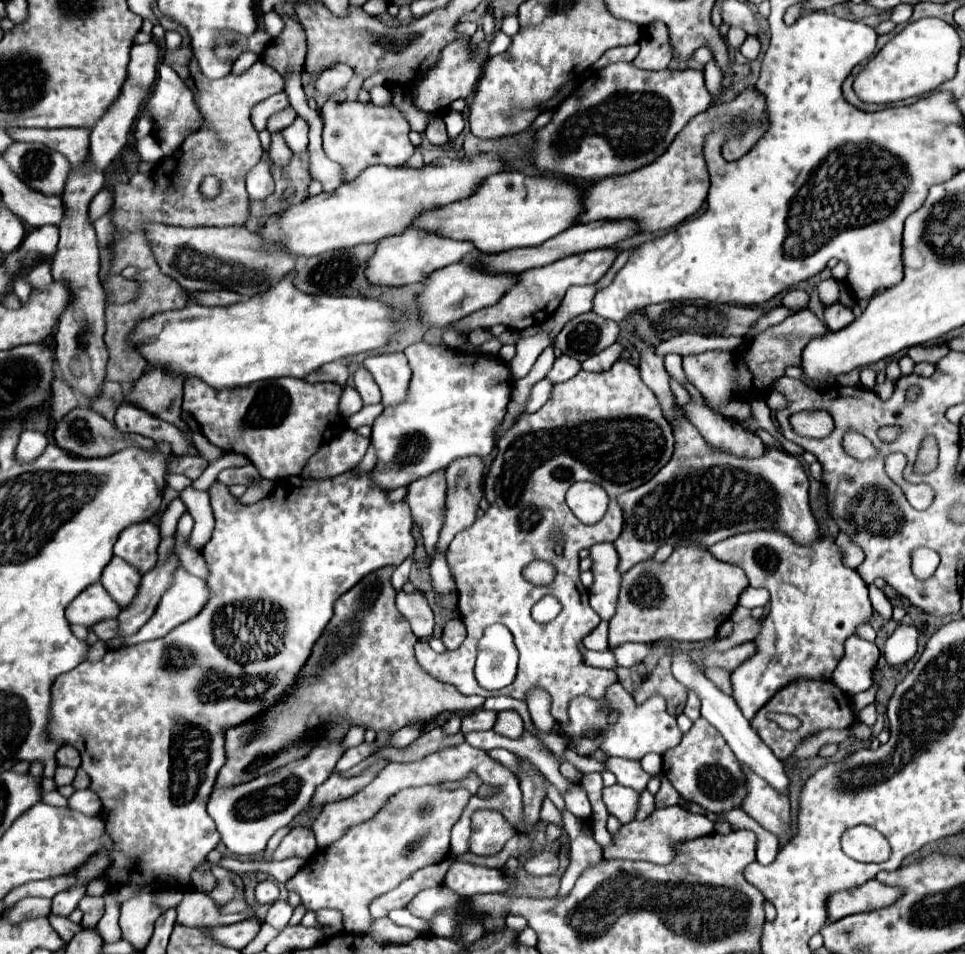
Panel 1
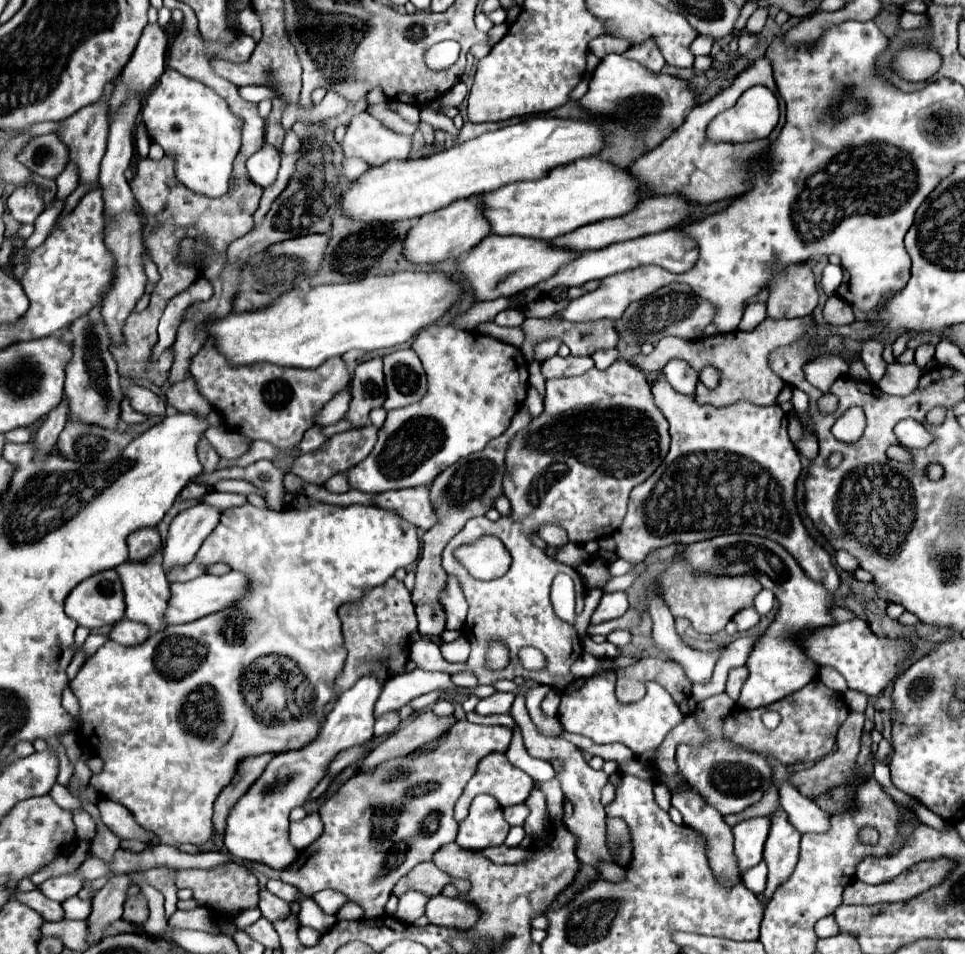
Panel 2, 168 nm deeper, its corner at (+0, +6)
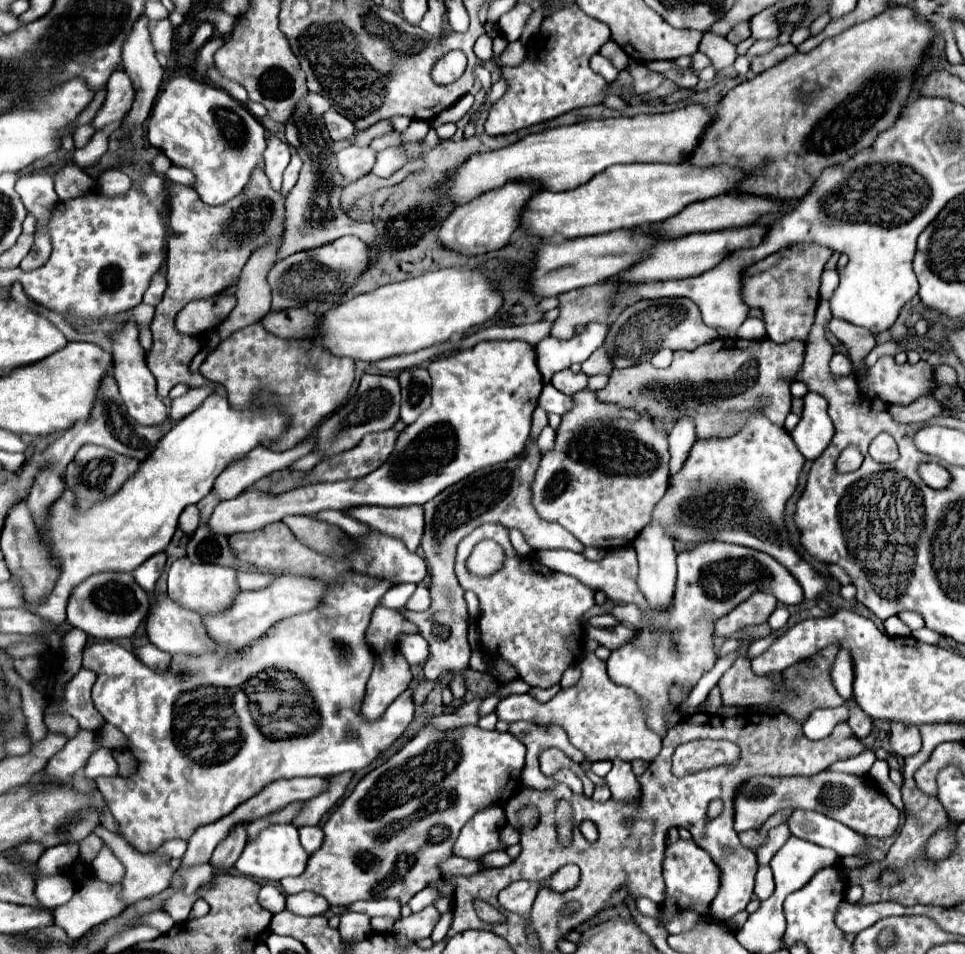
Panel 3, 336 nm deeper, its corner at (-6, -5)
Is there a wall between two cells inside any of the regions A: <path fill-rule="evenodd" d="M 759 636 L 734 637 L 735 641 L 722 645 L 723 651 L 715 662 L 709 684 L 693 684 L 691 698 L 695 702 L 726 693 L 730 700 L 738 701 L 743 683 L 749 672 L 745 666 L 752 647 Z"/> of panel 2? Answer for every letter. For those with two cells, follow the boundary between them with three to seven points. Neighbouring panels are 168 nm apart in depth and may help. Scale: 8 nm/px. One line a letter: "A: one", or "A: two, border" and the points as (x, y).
A: two, border (744, 666), (732, 668), (728, 672), (724, 684), (725, 691)

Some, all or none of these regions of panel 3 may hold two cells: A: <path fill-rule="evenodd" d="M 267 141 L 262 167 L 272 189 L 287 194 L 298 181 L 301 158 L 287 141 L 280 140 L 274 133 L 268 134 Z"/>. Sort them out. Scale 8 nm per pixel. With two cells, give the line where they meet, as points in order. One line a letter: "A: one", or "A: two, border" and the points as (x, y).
A: two, border (294, 152), (282, 173), (281, 190)

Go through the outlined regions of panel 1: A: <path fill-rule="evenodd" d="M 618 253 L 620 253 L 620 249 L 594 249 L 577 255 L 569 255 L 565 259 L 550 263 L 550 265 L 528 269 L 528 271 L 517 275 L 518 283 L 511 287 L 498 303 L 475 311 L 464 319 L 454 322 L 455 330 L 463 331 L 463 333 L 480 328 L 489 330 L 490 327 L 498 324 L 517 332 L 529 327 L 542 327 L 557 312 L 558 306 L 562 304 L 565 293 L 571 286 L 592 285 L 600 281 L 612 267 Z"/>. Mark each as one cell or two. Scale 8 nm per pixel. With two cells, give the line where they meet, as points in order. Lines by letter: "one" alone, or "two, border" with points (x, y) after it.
A: one

